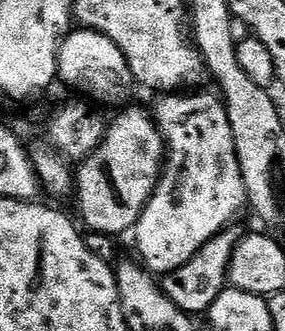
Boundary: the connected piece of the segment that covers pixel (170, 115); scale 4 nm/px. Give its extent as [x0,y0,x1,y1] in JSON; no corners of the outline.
[132,91,247,275]

